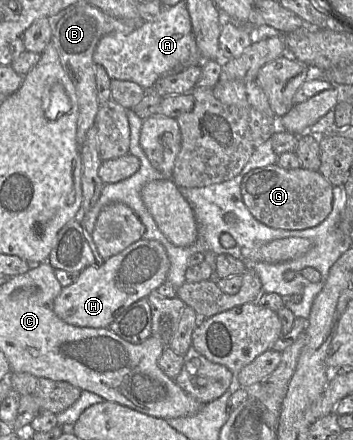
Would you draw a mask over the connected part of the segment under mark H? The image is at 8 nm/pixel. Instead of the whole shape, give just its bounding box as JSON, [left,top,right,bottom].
[54,239,170,328]

